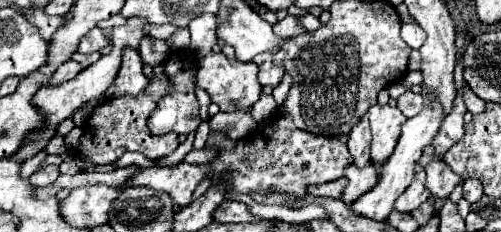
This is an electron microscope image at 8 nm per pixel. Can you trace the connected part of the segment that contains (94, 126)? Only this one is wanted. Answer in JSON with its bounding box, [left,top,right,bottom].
[80,64,178,164]

